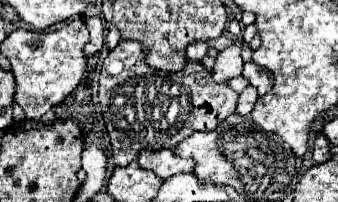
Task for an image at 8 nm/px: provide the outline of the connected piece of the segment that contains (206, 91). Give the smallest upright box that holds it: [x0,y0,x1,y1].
[99,42,237,166]

